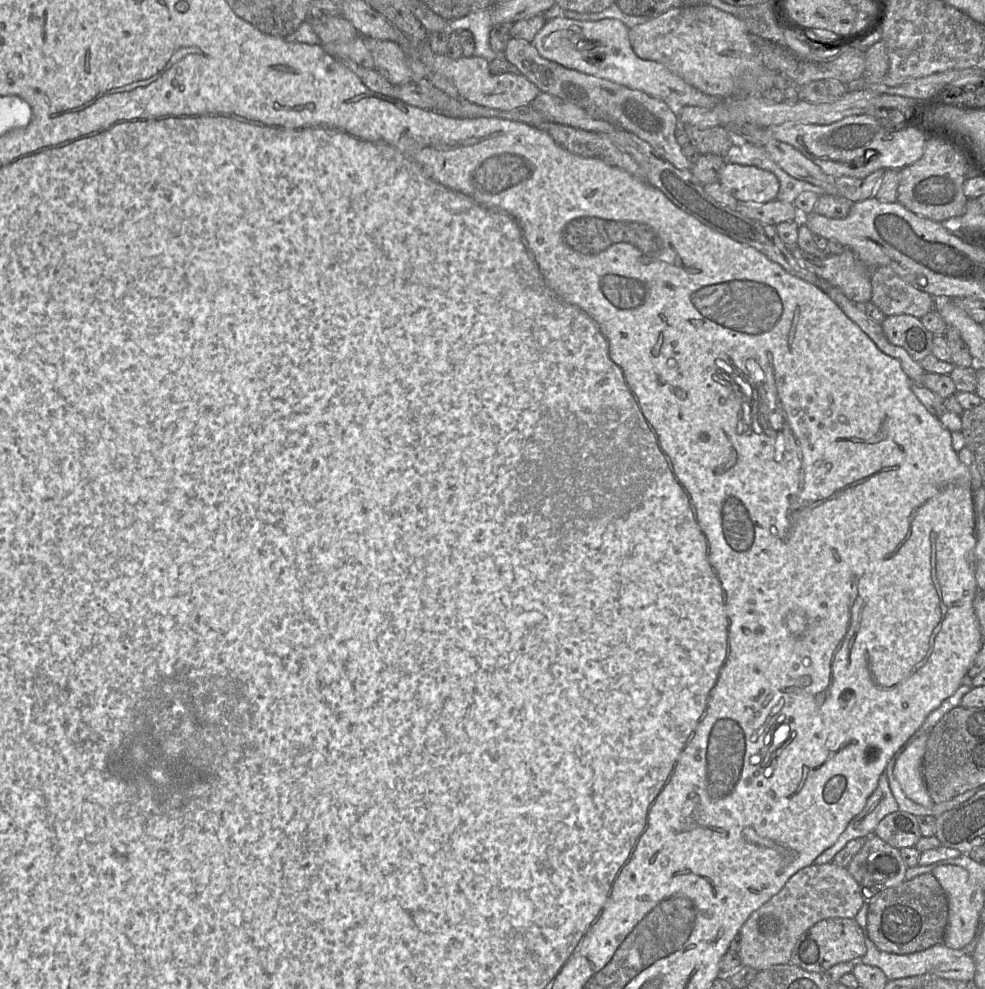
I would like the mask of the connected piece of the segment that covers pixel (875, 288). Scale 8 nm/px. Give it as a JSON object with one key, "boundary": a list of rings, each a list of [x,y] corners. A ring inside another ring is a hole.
{"boundary":[[[889,266],[871,268],[872,270],[872,296],[871,300],[886,316],[912,315],[922,318],[934,310],[934,297],[927,292],[921,291],[902,279]]]}

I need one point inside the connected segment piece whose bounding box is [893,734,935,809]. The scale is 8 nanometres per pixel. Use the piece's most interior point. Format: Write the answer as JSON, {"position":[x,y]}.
{"position":[907,770]}

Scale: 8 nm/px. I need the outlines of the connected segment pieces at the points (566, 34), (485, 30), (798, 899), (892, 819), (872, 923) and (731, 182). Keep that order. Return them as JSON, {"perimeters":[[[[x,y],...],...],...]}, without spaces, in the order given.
{"perimeters":[[[[559,15],[546,20],[543,28],[530,43],[536,48],[539,55],[547,60],[581,73],[640,90],[675,108],[684,106],[714,107],[720,100],[723,100],[720,97],[703,93],[688,84],[665,65],[638,57],[630,44],[629,29],[615,19],[578,21]]],[[[489,9],[471,12],[461,18],[448,21],[448,29],[453,32],[468,30],[472,33],[475,43],[473,56],[492,61],[497,57],[504,57],[492,50],[489,44],[492,22]]],[[[833,862],[804,867],[742,925],[739,931],[741,947],[737,952],[742,965],[762,971],[775,965],[790,963],[792,950],[805,931],[827,918],[853,919],[863,903],[860,885],[847,868]]],[[[901,810],[885,816],[876,827],[874,835],[898,849],[914,847],[922,837],[917,816]]],[[[932,873],[921,874],[898,885],[883,888],[868,905],[868,936],[877,949],[887,953],[909,954],[925,950],[937,943],[943,942],[947,923],[948,898],[939,881]]],[[[728,162],[721,169],[718,182],[743,204],[773,201],[780,186],[778,178],[767,170]]]]}

